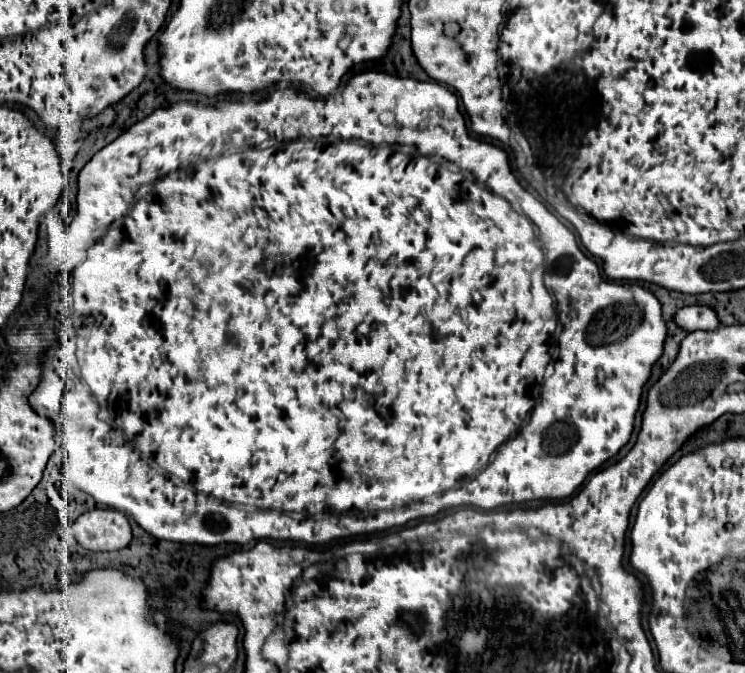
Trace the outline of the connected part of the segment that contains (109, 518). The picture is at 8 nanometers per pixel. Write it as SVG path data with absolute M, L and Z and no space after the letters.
M93 509L73 523L75 539L89 551L119 551L131 541L131 527L125 513L115 509Z

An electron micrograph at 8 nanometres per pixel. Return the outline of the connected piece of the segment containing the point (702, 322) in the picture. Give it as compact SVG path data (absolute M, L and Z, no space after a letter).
M693 305L693 307L683 307L677 315L675 321L679 327L687 329L687 331L697 331L697 329L705 329L705 331L713 331L717 329L719 317L715 313L715 309L707 307L707 305Z

